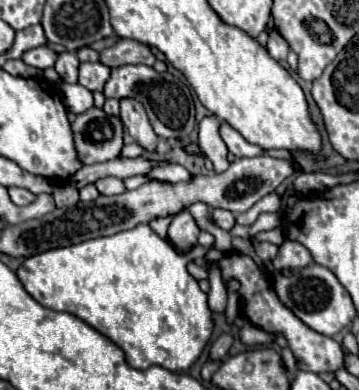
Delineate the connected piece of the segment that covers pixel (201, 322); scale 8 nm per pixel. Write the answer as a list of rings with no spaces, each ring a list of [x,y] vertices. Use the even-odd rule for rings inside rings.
[[[140,224],[140,228],[118,232],[116,236],[102,236],[100,240],[86,240],[28,256],[18,266],[16,276],[24,290],[42,306],[70,312],[110,338],[118,348],[122,348],[126,362],[132,368],[144,370],[158,364],[166,370],[182,372],[200,358],[212,334],[212,312],[208,308],[206,294],[186,270],[189,261],[194,257],[204,257],[208,251],[208,248],[197,244],[191,251],[178,254],[164,238],[152,232],[148,224]]]

